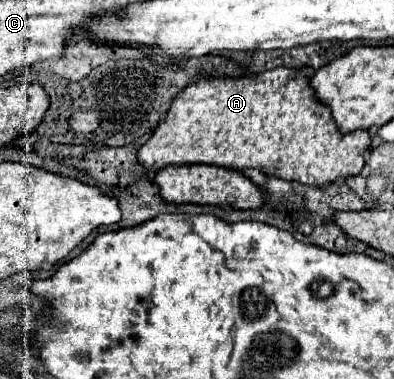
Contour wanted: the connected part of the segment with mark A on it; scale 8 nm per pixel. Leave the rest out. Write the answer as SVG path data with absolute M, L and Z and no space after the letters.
M281 66L261 74L247 74L241 78L207 78L185 86L171 102L165 120L139 148L137 158L149 176L171 164L211 164L233 170L255 168L267 176L321 186L331 184L341 176L357 176L365 166L365 150L369 144L371 138L367 130L341 134L331 118L331 112L315 98L315 92L309 88L309 80L303 76L303 72Z

